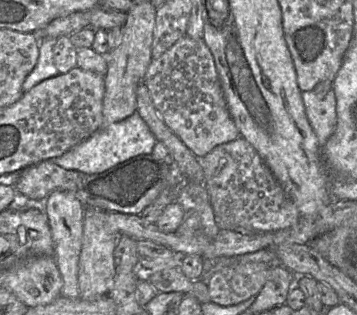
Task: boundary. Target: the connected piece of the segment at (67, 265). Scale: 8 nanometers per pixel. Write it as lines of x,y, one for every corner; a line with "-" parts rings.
56,190
44,200
44,208
54,242
54,258
63,280
61,296
79,298
78,263
83,239
84,205
72,192

